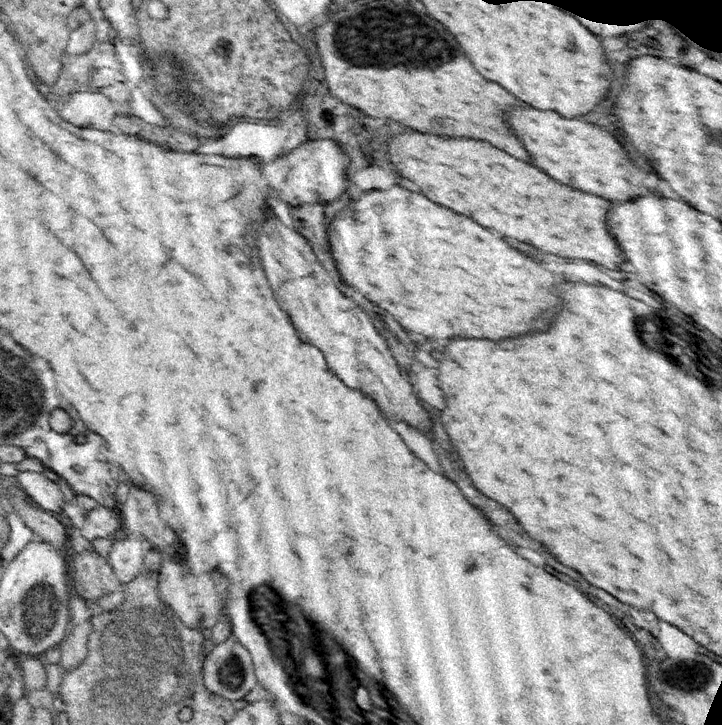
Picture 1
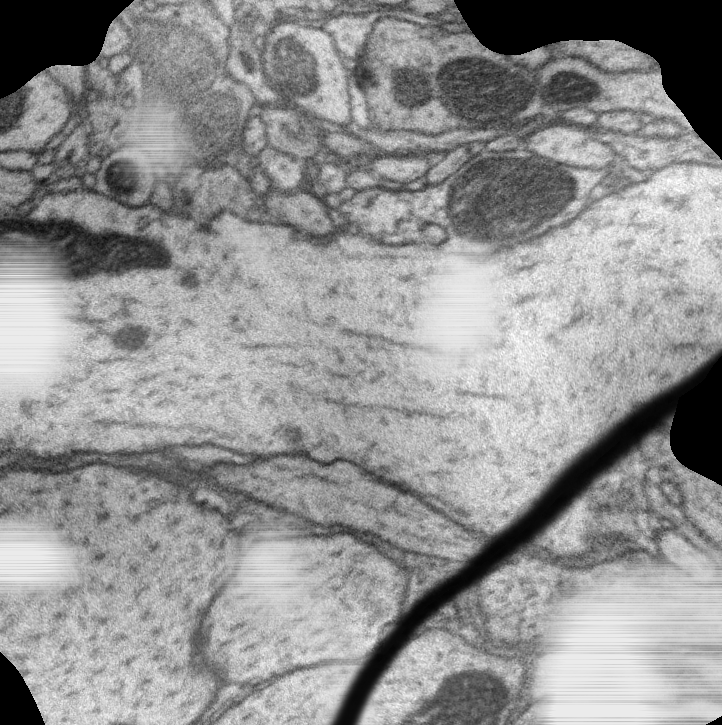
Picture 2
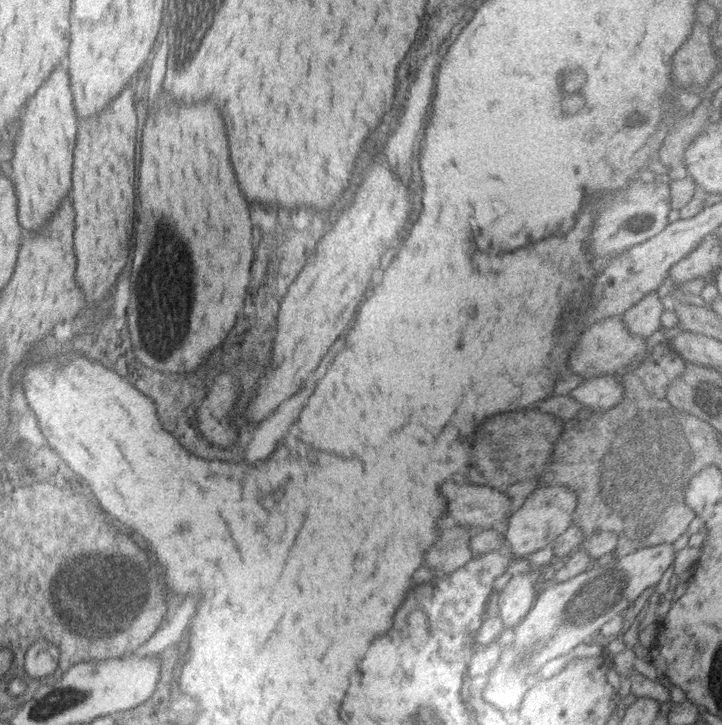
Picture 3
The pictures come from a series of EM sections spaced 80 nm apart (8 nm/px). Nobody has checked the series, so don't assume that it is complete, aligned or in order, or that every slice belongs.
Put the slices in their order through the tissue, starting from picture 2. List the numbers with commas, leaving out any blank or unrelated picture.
2, 1, 3

